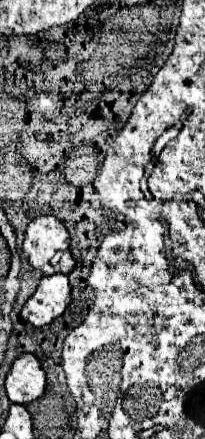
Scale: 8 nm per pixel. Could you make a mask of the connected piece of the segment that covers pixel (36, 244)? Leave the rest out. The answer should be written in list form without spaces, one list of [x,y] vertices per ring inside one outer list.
[[[54,215],[36,217],[28,223],[22,251],[30,265],[44,275],[70,273],[76,263],[70,255],[68,231]]]

